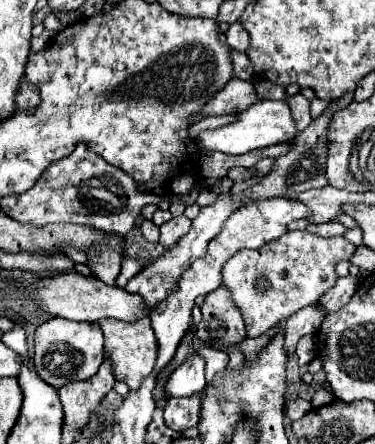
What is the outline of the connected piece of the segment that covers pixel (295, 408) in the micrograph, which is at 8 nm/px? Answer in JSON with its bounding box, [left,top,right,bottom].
[284,397,312,421]

